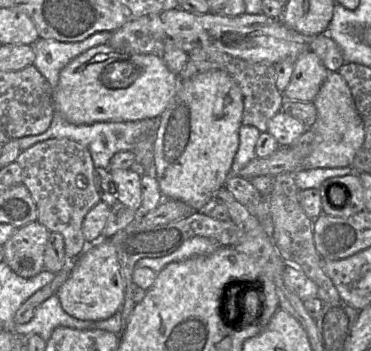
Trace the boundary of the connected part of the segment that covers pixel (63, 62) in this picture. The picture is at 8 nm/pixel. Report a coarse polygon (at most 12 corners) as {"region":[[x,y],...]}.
{"region":[[101,31],[80,42],[39,38],[34,67],[54,90],[61,70],[85,51],[108,43]]}

